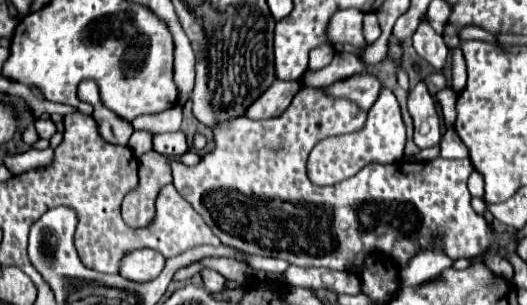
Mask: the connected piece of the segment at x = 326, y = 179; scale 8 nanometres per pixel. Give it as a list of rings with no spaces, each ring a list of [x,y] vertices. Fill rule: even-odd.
[[[380,89],[376,103],[368,111],[366,125],[350,135],[332,137],[332,145],[316,145],[308,159],[308,175],[314,185],[334,185],[354,173],[358,173],[368,163],[392,163],[404,156],[406,128],[402,120],[399,103],[390,89]]]

